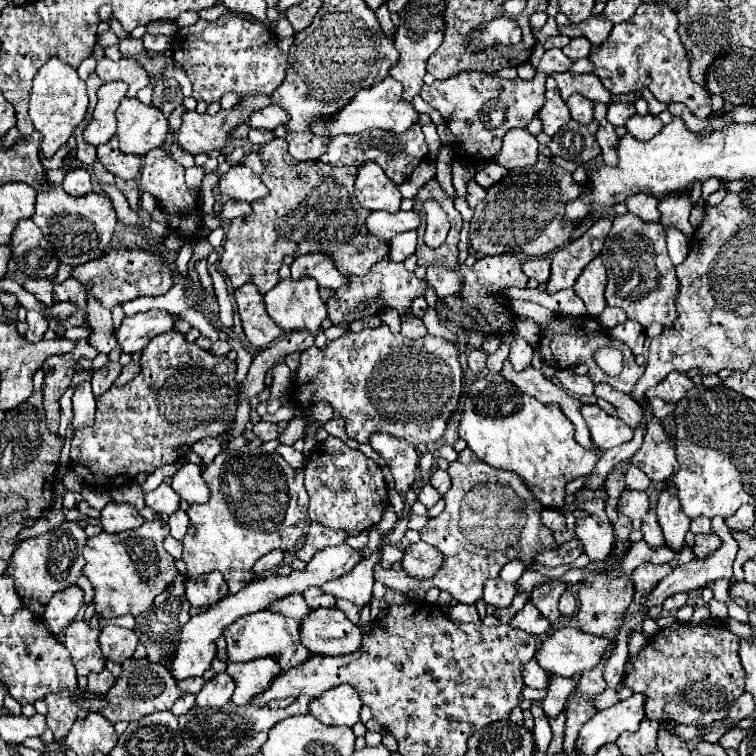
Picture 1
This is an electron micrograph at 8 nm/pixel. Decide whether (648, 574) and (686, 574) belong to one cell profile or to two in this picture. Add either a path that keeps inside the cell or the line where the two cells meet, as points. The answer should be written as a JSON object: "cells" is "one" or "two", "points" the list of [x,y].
{"cells":"two","points":[[646,598],[652,591],[652,588],[655,588],[662,578],[672,573],[673,564]]}

